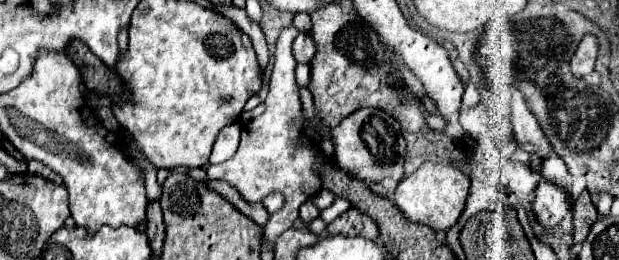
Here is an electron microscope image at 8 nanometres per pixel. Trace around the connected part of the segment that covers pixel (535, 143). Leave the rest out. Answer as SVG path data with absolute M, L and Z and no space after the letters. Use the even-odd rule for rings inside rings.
M510 87L510 111L512 111L512 125L514 125L514 139L520 147L528 153L536 153L538 157L546 157L548 149L552 147L548 137L544 135L536 115L528 107L526 99L516 87Z

